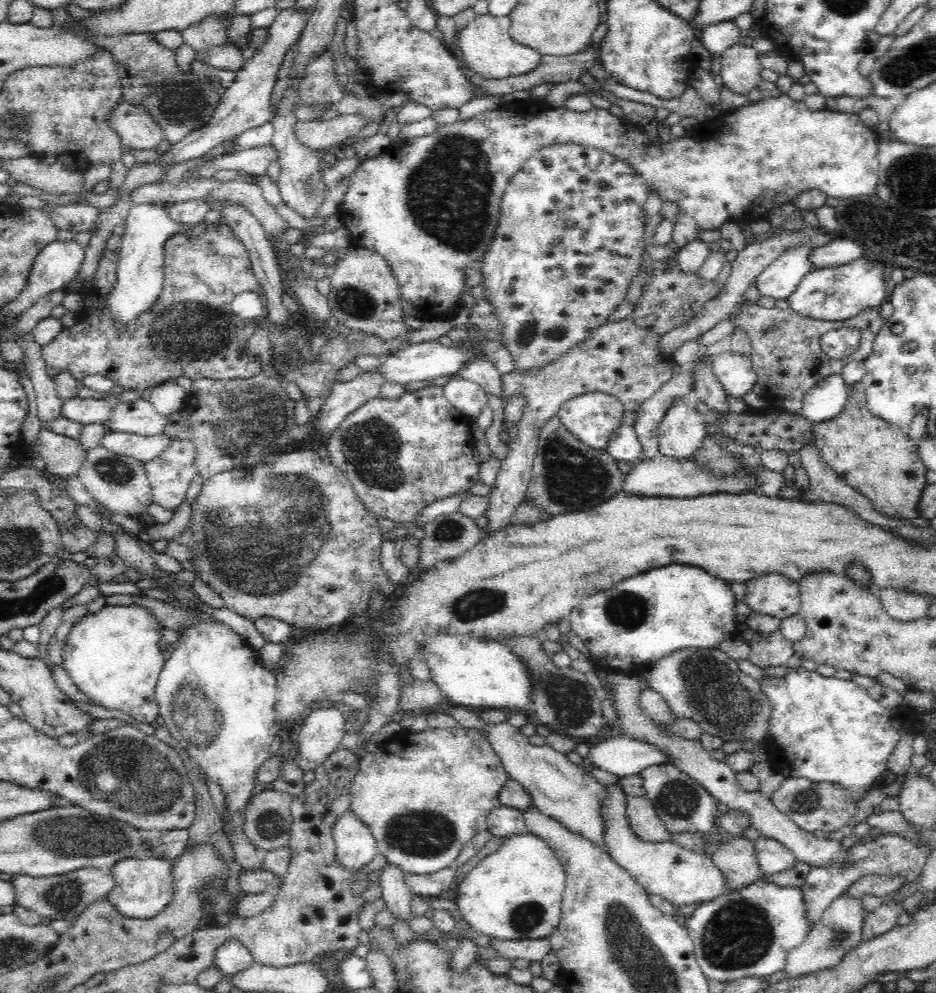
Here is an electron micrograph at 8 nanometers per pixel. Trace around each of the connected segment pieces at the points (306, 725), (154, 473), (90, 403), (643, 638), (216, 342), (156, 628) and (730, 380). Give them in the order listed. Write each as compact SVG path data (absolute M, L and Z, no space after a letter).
M314 708L298 726L293 737L298 742L298 762L303 771L313 772L338 748L341 748L346 718L340 709Z
M173 440L169 448L154 460L142 462L153 488L153 502L177 509L183 503L192 479L198 475L197 449L190 440Z
M74 396L62 402L62 417L85 424L107 424L114 403L108 399L80 398Z
M669 564L622 580L620 584L612 586L612 590L600 590L594 596L588 596L570 614L569 620L572 634L584 642L592 656L602 658L602 665L626 673L634 666L648 662L653 664L682 648L714 648L724 640L735 638L739 635L739 626L734 620L735 603L729 582L712 577L694 565Z
M225 223L218 226L207 225L206 230L197 237L188 237L176 233L166 240L164 245L165 261L163 266L163 287L154 302L145 312L139 314L130 324L122 325L113 317L109 308L109 297L117 283L116 272L120 253L106 248L99 257L99 265L93 274L92 286L86 290L83 298L84 310L75 312L78 322L72 328L62 330L51 344L42 347L42 359L47 376L56 380L62 373L69 373L76 381L86 376L101 375L114 382L124 390L139 390L147 393L150 389L168 381L174 382L178 377L191 381L210 378L211 380L246 379L255 376L262 368L262 361L254 354L244 352L248 338L260 330L258 324L265 322L268 314L252 320L240 319L234 314L231 302L242 292L256 292L263 297L246 245Z
M105 604L101 610L82 616L66 636L62 648L62 666L80 692L92 700L92 704L108 710L120 710L135 718L136 721L151 724L159 714L155 697L155 686L164 666L165 658L160 654L158 642L162 640L162 626L154 612L146 606L124 606L124 610L114 610Z
M722 352L714 357L712 369L723 391L727 396L743 400L742 396L752 390L758 379L750 356Z

